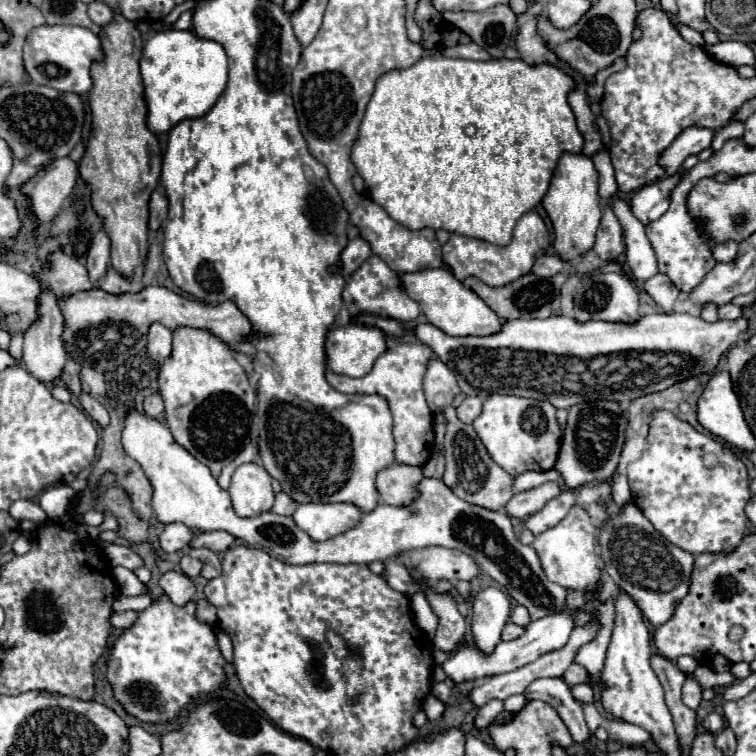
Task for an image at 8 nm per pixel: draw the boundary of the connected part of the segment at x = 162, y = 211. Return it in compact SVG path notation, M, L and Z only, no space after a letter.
M154 191L152 199L150 199L150 221L148 221L148 227L152 231L158 231L160 225L162 225L162 215L166 215L166 213L168 213L166 197L160 191Z

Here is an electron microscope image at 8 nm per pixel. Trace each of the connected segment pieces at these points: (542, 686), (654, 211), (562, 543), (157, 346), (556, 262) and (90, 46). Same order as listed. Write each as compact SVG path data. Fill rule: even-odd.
M546 677L546 679L536 679L534 683L528 685L524 691L526 699L540 699L554 707L554 711L560 715L564 725L568 727L572 739L580 745L586 745L586 753L594 755L596 747L590 743L590 729L584 721L582 705L574 699L570 693L570 687L564 683L562 677Z
M676 173L672 177L664 177L652 185L646 185L644 189L638 189L632 197L632 213L648 225L650 221L660 219L670 205L672 189L682 181L682 173Z
M580 505L572 507L570 513L556 527L550 527L548 531L536 535L532 547L542 561L546 577L552 583L562 585L564 589L594 589L594 583L602 577L596 553L596 527Z
M152 323L148 329L148 343L146 351L148 355L162 363L170 355L170 343L172 343L172 331L160 323Z
M542 255L534 261L532 273L538 277L552 277L552 275L560 273L564 267L566 267L566 263L558 255Z
M42 25L28 33L24 43L24 71L36 85L46 85L56 91L86 93L92 87L90 65L92 61L102 59L100 39L96 33L74 27L74 25ZM54 65L54 67L48 67Z

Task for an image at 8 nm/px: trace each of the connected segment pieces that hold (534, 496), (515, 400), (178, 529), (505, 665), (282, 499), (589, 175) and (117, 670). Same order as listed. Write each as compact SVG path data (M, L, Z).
M542 483L534 489L516 493L508 505L506 505L506 513L512 517L530 517L534 513L538 513L552 497L560 495L560 487L558 483Z
M490 395L482 405L482 413L474 421L474 429L490 457L512 477L528 469L548 471L558 459L562 429L556 423L556 407L548 401L532 401L514 395Z
M168 525L168 527L164 527L164 531L160 535L160 545L166 553L174 553L174 551L190 545L192 537L194 537L194 531L188 529L186 525Z
M568 591L568 607L566 611L562 613L552 613L548 617L542 617L538 621L532 621L524 635L514 639L514 641L500 641L492 653L484 653L480 651L474 643L472 645L460 645L458 649L454 649L450 653L450 657L442 663L442 669L444 673L448 675L448 679L452 679L454 683L462 683L462 681L476 681L476 679L482 679L482 677L492 677L492 675L500 675L500 673L508 673L512 669L518 669L520 665L526 665L526 663L532 663L536 661L540 655L544 653L550 653L550 651L556 651L556 649L562 649L568 639L570 639L570 633L574 629L572 625L572 609L576 607L582 607L586 605L588 601L592 599L592 595L588 593L582 593L582 591Z
M280 491L280 493L276 495L276 503L274 503L274 507L272 507L272 513L278 513L278 515L292 515L292 513L296 511L296 507L298 507L298 503L296 503L288 493Z
M564 153L554 171L548 193L542 201L552 227L554 227L554 251L564 259L572 261L588 253L594 245L594 237L600 225L600 195L598 195L598 173L592 165L592 159L584 155Z
M160 595L152 601L150 607L138 611L136 621L122 631L122 635L112 643L108 651L108 671L106 679L112 687L114 697L126 709L128 715L136 717L142 723L172 723L178 719L178 713L196 701L202 695L218 691L226 687L226 671L224 671L224 657L218 649L216 633L212 625L202 623L196 617L196 601L188 601L186 605L174 605L168 595Z

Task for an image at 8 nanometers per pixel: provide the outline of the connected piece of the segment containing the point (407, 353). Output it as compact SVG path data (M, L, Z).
M400 343L394 349L384 351L378 361L374 363L372 371L364 377L352 379L346 375L336 375L332 371L326 371L326 381L342 393L380 393L386 397L394 425L392 435L394 435L394 453L398 463L408 463L408 465L424 465L428 457L432 455L432 439L434 439L434 429L432 429L432 411L428 415L428 405L424 401L422 393L422 379L424 379L424 365L428 359L432 359L434 353L422 345L422 343Z

